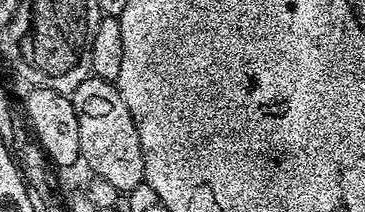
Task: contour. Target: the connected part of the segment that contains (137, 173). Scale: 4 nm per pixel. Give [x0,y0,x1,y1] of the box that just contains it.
[70,83,143,195]

